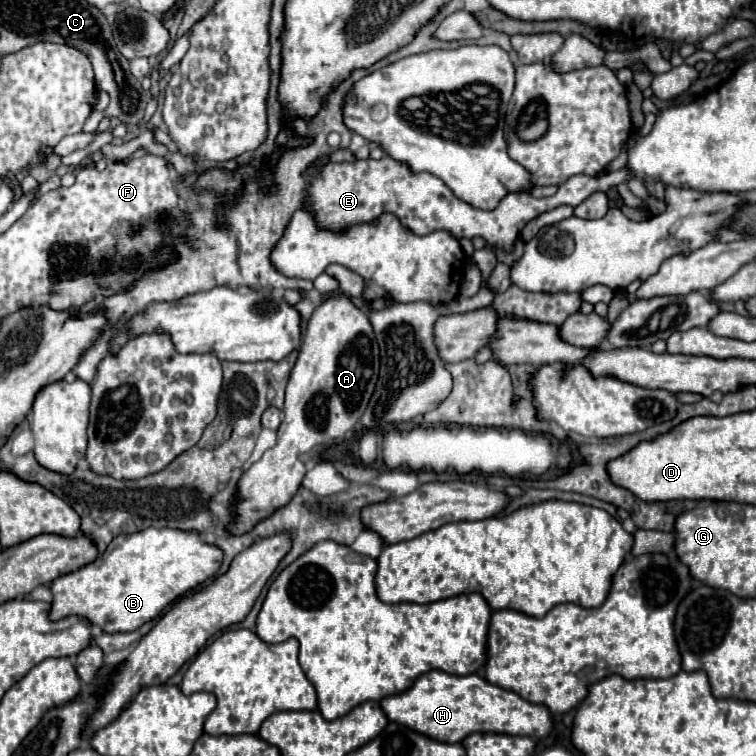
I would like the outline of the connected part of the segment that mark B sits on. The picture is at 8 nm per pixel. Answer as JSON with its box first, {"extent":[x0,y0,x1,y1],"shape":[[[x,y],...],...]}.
{"extent":[50,527,222,633],"shape":[[[148,527],[132,535],[118,535],[92,563],[58,577],[50,585],[54,593],[50,619],[58,621],[68,615],[80,615],[106,633],[134,631],[156,619],[180,595],[212,579],[222,559],[222,549],[202,541],[198,531]]]}

